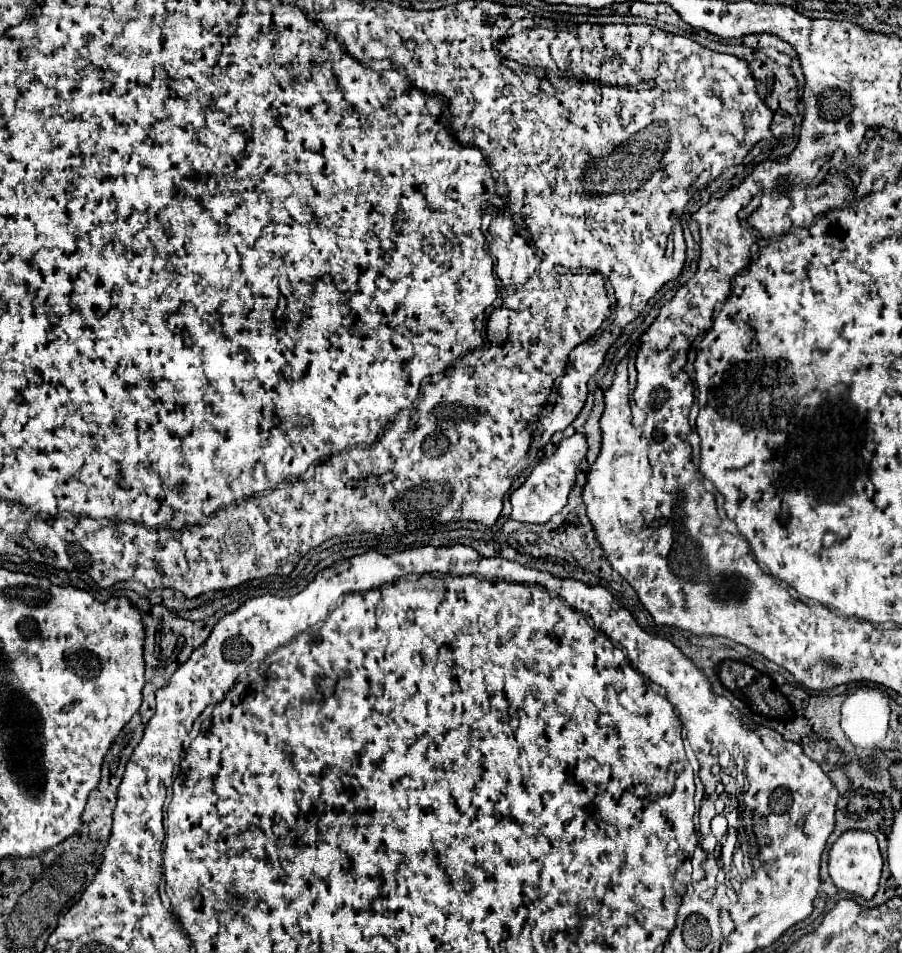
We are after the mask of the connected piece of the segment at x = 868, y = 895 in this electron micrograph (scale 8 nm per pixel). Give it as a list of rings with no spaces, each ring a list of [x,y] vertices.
[[[846,831],[840,835],[840,839],[832,845],[830,857],[828,857],[828,871],[834,881],[834,885],[842,891],[848,891],[852,895],[860,895],[864,899],[872,899],[878,891],[880,871],[882,871],[882,855],[878,849],[878,841],[868,831]]]

